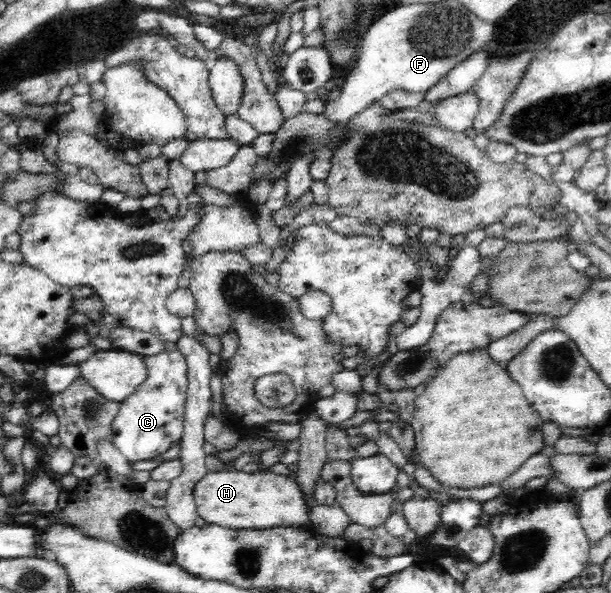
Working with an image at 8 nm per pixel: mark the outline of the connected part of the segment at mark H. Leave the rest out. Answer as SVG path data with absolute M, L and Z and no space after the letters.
M209 471L194 486L198 516L209 524L231 529L267 529L308 526L308 501L292 475L257 471Z

